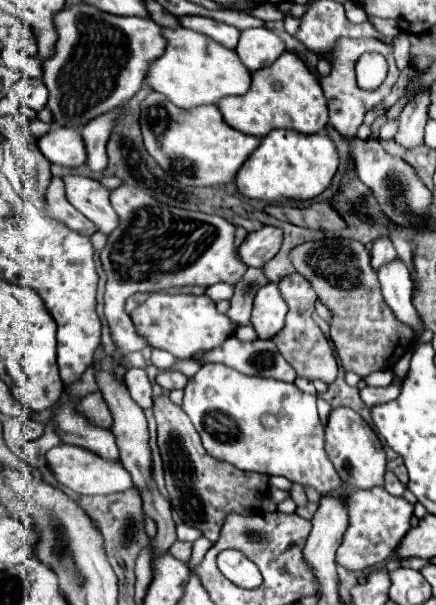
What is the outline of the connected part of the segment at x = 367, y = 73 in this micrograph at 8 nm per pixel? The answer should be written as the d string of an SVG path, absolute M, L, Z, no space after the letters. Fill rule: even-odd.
M362 55L356 61L356 77L362 89L376 89L386 77L388 65L382 55Z

